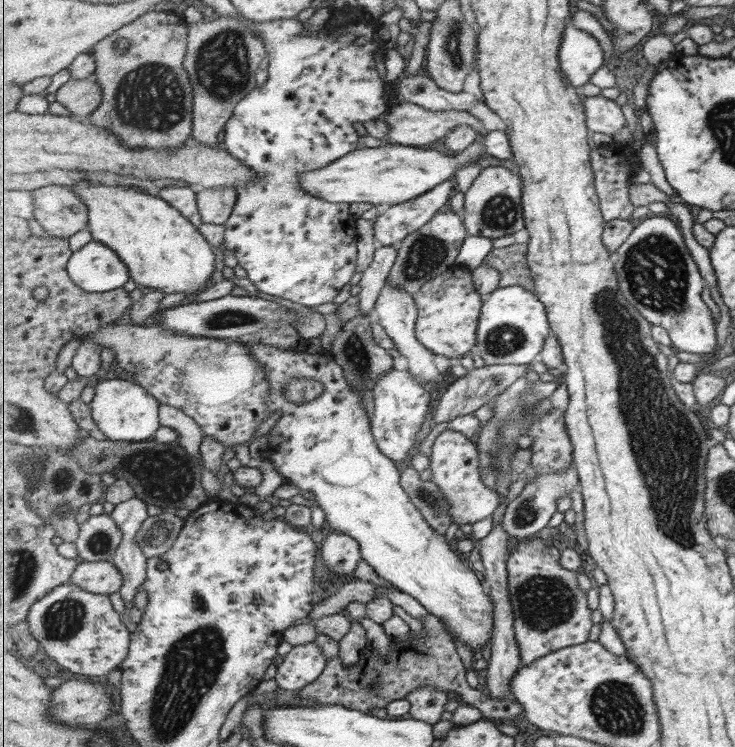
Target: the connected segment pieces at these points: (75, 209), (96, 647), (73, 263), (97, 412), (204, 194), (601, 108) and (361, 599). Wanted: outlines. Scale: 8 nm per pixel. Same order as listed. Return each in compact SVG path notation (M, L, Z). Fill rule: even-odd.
M47 185L33 194L34 218L49 236L67 238L89 228L88 206L71 187Z
M72 583L53 589L47 597L37 601L25 625L60 667L94 679L103 680L119 669L132 644L132 633L121 622L121 614L113 608L109 595L93 594Z
M94 239L74 252L68 262L68 273L77 286L93 293L120 289L132 280L117 251Z
M110 379L97 383L93 388L94 396L89 402L91 417L111 441L149 441L162 427L160 402L139 383Z
M198 188L198 202L203 223L225 224L239 198L237 188Z
M585 97L584 106L591 132L602 132L613 137L626 125L623 110L609 98Z
M353 579L348 583L341 584L333 595L316 603L315 608L311 610L311 614L307 617L318 621L327 615L343 612L344 608L347 608L353 600L365 605L379 596L377 584Z

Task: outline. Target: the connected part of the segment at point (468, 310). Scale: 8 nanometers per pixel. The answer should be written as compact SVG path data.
M451 266L439 277L423 285L419 293L413 296L418 308L417 339L421 344L434 354L449 359L461 359L475 348L485 296L476 287L471 269Z

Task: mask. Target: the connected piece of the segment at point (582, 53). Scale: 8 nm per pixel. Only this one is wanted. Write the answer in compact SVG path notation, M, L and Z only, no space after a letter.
M569 23L561 43L560 63L573 86L589 84L591 76L606 64L603 39Z

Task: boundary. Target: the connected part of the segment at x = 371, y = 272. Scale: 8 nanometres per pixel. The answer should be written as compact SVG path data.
M393 246L377 248L373 262L362 272L361 280L357 283L360 287L357 308L360 314L374 316L377 299L380 298L397 259L398 250Z

